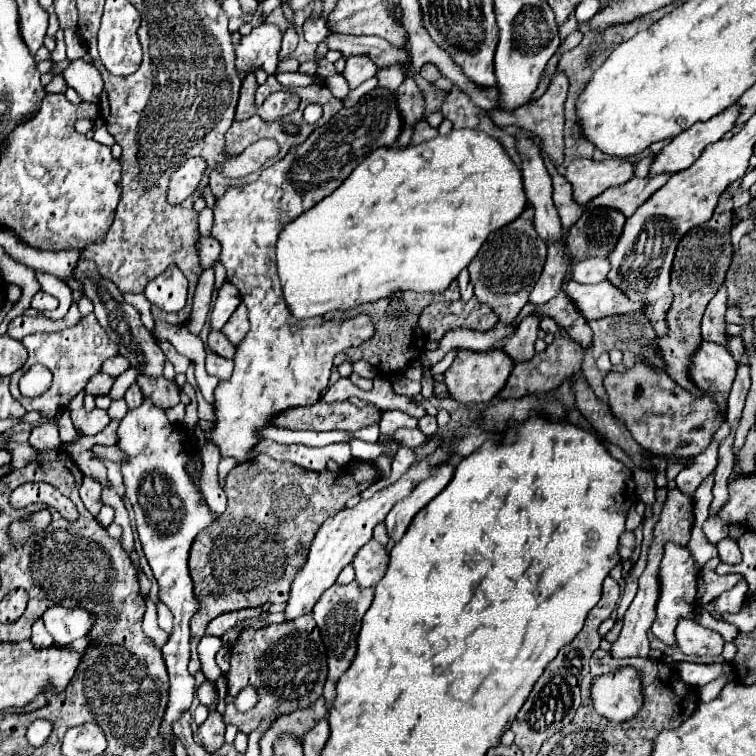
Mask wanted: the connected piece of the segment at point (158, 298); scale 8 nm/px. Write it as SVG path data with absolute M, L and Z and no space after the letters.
M174 264L168 266L164 274L146 284L144 296L154 306L160 306L160 310L164 312L180 312L186 304L186 290L188 290L188 280L184 278L182 270Z

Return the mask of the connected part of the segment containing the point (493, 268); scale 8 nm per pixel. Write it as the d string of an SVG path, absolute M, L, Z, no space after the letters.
M528 204L520 218L488 236L478 256L468 266L474 284L474 296L478 298L478 302L488 304L504 324L512 324L518 318L546 262L546 242L538 236L532 218L534 210Z

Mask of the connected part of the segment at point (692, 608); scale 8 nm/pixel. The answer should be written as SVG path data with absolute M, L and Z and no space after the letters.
M668 544L664 548L664 558L660 564L660 602L656 604L656 620L652 624L652 632L656 638L660 638L666 644L674 644L674 628L680 616L684 618L694 618L696 612L696 580L698 580L698 570L692 554L688 548Z

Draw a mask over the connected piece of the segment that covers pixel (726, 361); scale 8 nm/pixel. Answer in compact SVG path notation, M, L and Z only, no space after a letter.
M702 342L702 348L696 352L696 358L692 360L692 380L696 382L696 386L700 386L704 392L712 394L720 412L726 412L726 402L728 402L728 394L734 382L734 358L730 356L730 352L716 344L716 342Z

